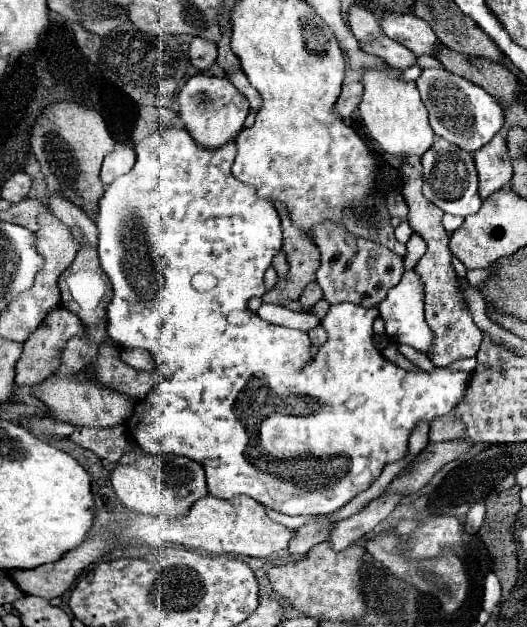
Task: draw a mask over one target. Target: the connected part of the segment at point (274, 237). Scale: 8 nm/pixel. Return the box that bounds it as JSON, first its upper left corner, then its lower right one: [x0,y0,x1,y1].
[95,128,471,516]

